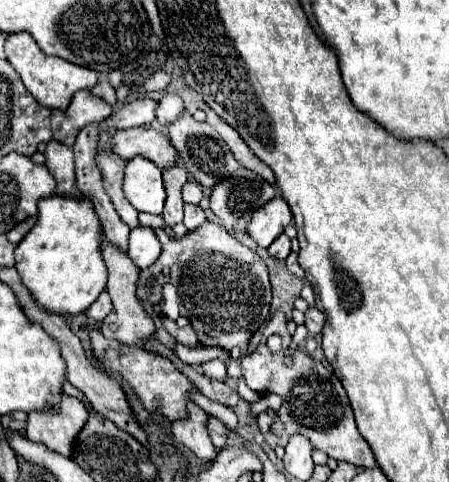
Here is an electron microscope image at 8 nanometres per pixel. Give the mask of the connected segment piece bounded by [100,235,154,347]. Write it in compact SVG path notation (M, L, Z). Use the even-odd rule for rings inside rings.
M102 235L102 249L104 249L102 251L104 263L106 263L108 273L110 273L106 293L110 295L112 305L114 305L112 315L106 315L106 319L102 321L102 327L100 327L102 335L110 337L110 339L118 339L124 345L138 345L138 347L142 347L142 339L154 333L154 323L152 323L150 315L144 311L142 303L136 299L136 279L138 279L140 269L136 269L136 265L132 265L130 257L118 245L114 245L110 239L106 239L104 235Z

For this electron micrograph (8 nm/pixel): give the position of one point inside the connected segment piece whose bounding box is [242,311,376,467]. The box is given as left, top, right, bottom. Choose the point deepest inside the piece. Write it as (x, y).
(314, 404)

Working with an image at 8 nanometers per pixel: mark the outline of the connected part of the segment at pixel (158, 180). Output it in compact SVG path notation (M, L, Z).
M144 157L130 159L124 171L124 195L138 211L160 215L166 199L160 169Z

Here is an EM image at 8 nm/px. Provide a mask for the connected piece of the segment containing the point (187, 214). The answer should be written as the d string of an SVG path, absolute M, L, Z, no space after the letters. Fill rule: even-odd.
M190 203L184 205L184 225L190 231L196 229L196 227L200 227L204 221L206 221L206 215L204 215L204 211L202 211L200 205L190 205Z

